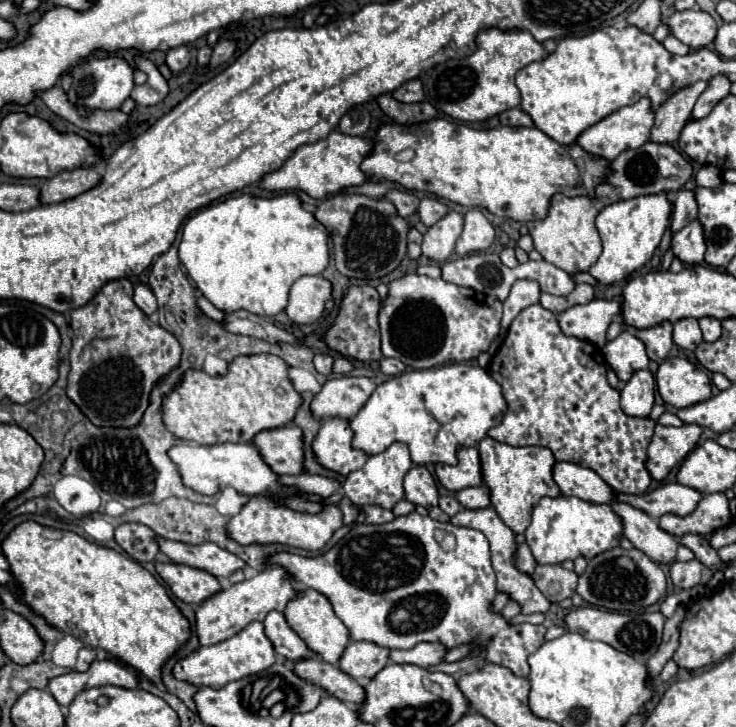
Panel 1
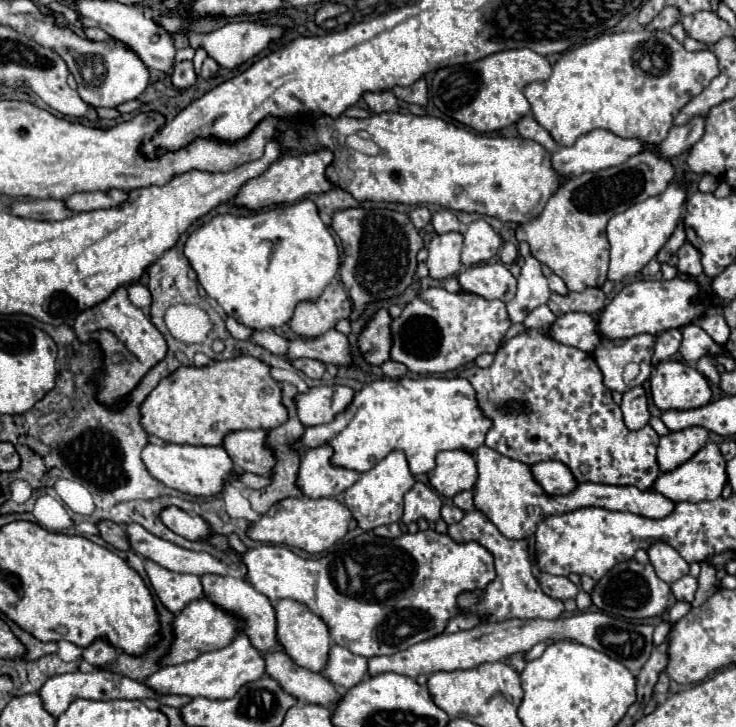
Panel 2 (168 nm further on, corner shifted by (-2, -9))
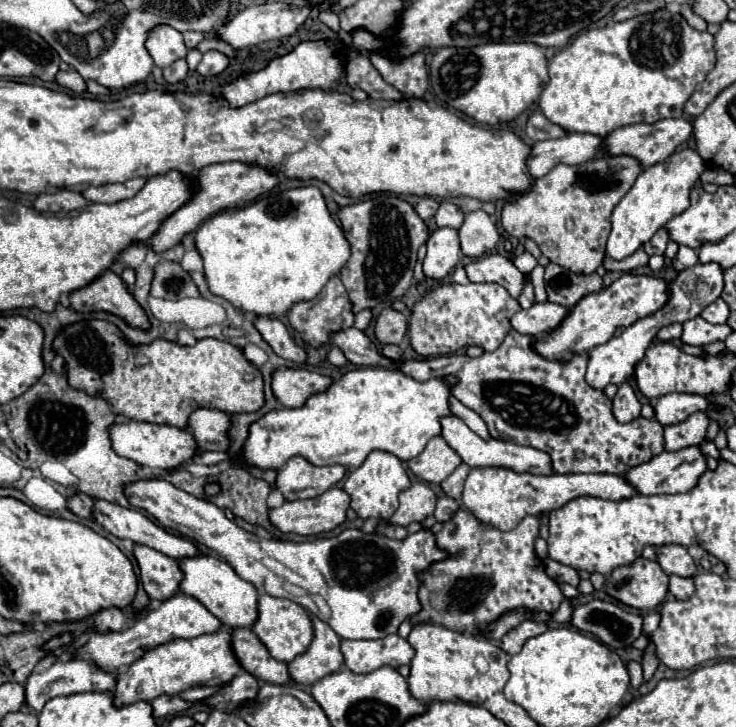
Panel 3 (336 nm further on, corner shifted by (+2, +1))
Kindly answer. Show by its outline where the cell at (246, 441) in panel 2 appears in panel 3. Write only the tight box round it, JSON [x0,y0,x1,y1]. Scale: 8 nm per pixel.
[189,408,231,452]

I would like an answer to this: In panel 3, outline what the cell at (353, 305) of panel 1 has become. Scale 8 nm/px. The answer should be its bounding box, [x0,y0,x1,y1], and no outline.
[375,308,407,344]

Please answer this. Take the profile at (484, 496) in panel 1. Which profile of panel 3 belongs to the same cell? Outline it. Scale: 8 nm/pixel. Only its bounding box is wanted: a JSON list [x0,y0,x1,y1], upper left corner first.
[441,464,469,500]

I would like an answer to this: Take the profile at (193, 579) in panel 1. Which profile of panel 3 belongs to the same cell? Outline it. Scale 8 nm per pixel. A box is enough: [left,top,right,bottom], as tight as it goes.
[135,546,183,600]

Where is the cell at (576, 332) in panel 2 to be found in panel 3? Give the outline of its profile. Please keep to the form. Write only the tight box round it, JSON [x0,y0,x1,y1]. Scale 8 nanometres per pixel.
[511,302,569,336]

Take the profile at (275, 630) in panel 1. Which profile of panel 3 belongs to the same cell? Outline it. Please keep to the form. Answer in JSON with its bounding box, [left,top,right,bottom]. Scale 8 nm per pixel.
[179,556,259,630]

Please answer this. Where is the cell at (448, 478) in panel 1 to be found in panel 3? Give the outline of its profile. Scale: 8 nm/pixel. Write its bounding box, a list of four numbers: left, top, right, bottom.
[409,436,461,484]

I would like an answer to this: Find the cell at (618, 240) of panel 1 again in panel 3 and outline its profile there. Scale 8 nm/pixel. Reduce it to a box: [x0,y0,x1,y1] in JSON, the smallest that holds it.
[607,150,705,260]

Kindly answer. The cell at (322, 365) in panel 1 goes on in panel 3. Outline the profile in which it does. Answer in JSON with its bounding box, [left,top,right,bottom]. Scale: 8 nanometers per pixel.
[253,316,307,364]

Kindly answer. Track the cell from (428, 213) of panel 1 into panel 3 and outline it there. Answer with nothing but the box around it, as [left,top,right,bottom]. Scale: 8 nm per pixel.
[435,202,463,228]

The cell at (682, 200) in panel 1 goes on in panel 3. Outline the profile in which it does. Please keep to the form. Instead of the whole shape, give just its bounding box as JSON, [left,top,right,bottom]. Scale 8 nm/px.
[643,226,669,256]

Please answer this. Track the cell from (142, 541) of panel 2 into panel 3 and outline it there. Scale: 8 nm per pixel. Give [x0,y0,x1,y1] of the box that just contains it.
[93,500,201,560]

